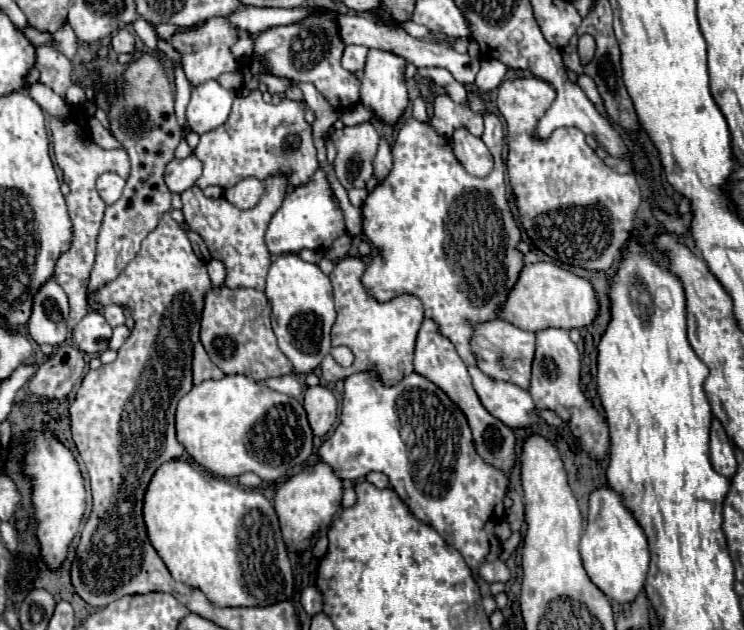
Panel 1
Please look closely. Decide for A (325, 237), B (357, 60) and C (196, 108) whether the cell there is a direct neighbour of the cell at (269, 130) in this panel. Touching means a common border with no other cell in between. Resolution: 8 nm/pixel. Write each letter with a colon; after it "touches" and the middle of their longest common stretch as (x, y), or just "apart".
A: touches (304, 183)
B: apart
C: touches (224, 121)

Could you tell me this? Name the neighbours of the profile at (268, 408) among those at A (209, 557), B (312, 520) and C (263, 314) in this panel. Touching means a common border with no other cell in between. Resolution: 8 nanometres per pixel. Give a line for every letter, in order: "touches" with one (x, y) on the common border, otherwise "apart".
A: touches (198, 464)
B: touches (290, 475)
C: touches (243, 375)

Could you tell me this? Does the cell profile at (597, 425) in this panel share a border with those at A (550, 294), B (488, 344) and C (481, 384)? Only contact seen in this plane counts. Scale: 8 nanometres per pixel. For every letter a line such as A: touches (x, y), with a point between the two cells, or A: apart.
A: touches (553, 327)
B: touches (532, 361)
C: touches (532, 401)

